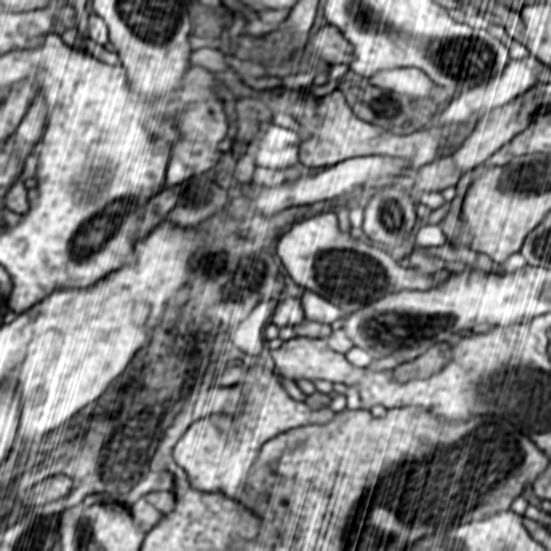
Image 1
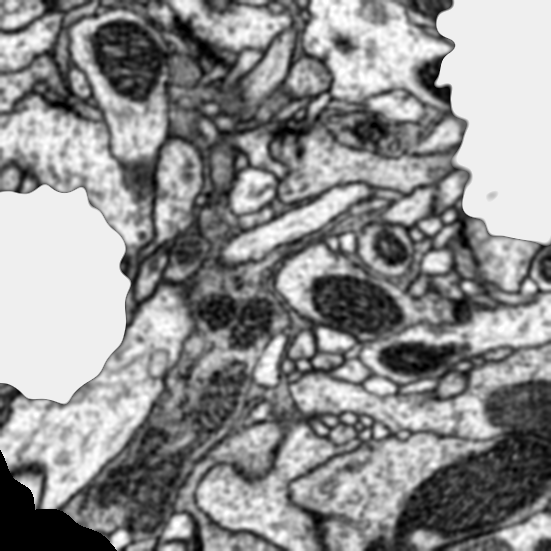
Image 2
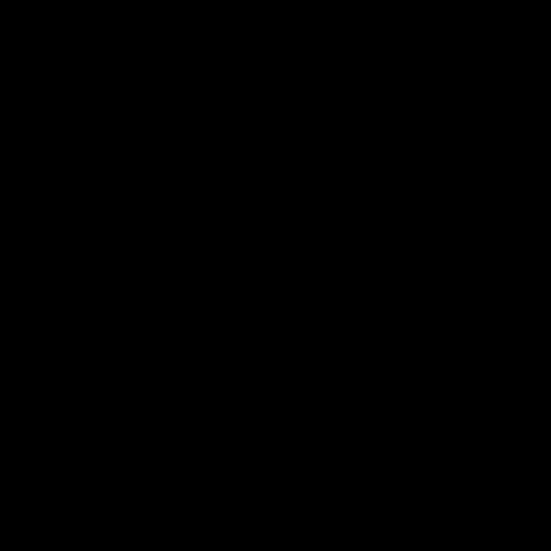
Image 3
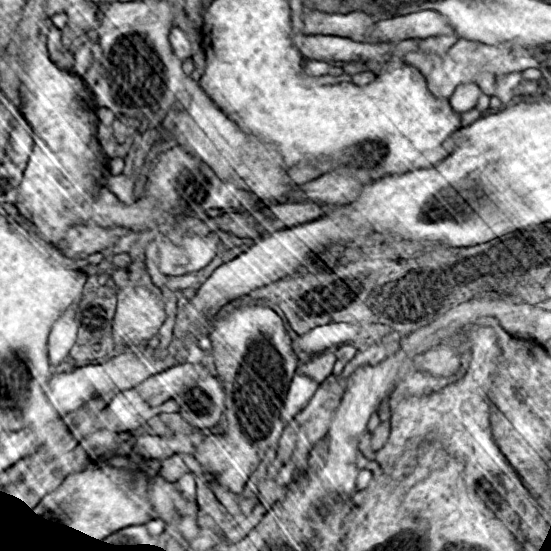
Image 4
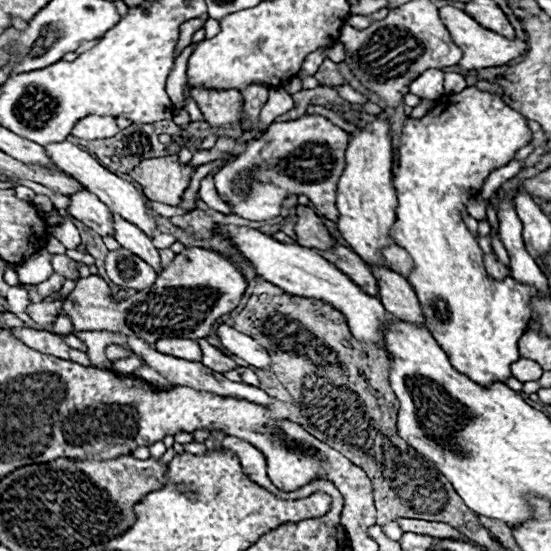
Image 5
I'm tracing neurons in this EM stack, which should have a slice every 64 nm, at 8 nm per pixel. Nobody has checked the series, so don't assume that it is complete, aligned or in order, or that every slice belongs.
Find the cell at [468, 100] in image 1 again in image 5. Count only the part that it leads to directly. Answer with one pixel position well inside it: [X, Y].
[122, 199]

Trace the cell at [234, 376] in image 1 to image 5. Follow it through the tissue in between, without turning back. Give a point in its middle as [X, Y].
[186, 374]

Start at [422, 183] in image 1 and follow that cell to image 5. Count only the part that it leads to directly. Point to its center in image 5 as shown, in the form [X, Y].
[126, 235]

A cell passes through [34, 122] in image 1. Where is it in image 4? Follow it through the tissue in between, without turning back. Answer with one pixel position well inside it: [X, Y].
[328, 49]

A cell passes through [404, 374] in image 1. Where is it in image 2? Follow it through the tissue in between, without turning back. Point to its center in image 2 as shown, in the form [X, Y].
[454, 383]

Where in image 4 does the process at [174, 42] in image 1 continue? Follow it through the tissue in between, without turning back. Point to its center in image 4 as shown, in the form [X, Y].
[139, 74]

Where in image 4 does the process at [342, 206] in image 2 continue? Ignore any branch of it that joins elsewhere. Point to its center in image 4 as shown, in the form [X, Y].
[266, 261]

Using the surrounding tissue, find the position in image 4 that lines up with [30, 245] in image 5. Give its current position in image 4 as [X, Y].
[135, 491]

